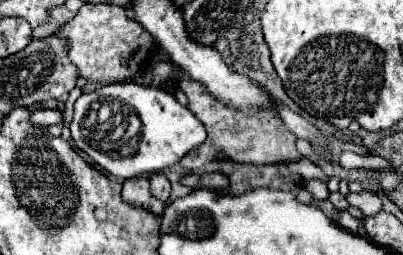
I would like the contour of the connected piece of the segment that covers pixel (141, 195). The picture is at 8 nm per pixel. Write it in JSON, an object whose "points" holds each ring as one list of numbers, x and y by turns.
{"points":[[134,177,134,179,126,179,124,187,122,187,122,201,142,207,154,215,160,215,164,209,164,203,154,199,150,195,150,183,148,177]]}

